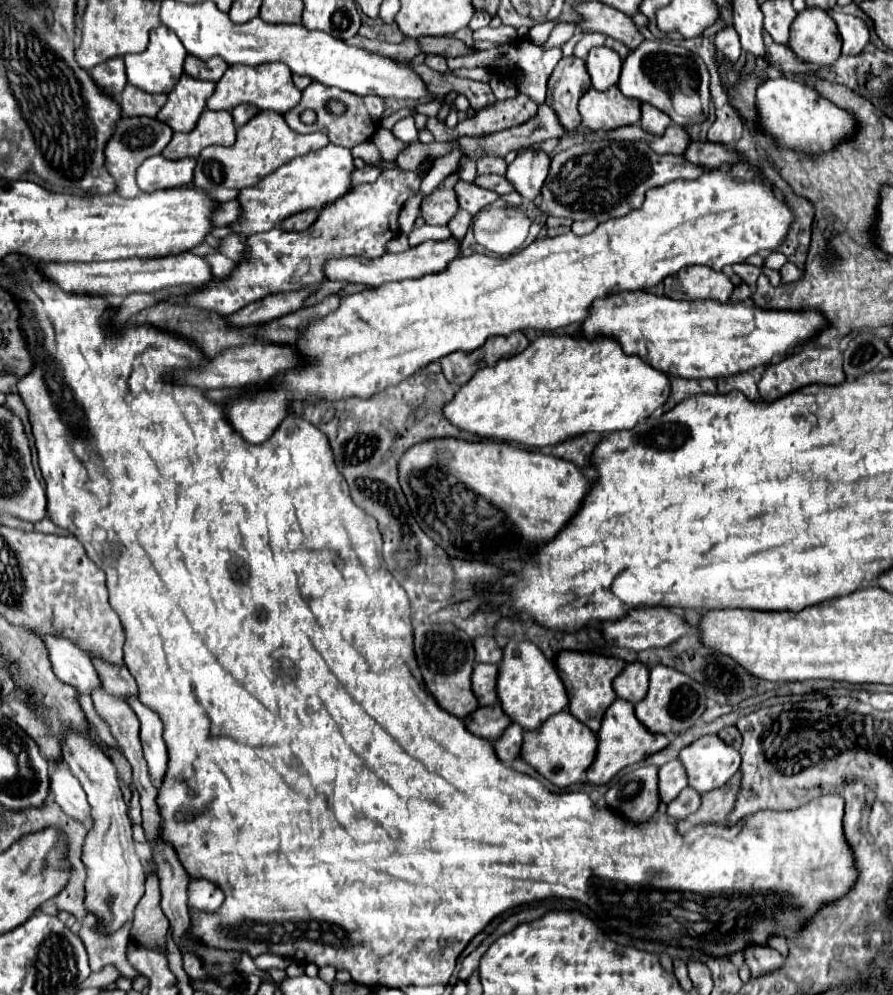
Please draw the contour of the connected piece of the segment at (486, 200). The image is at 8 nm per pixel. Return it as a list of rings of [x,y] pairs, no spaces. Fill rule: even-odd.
[[[458,181],[454,189],[456,189],[456,195],[458,195],[460,209],[468,211],[470,215],[476,215],[482,207],[486,207],[492,201],[498,199],[498,193],[486,191],[482,187],[478,187],[474,183],[466,183],[466,181]]]

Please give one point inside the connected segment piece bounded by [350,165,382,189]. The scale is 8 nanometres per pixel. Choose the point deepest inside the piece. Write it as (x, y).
(368, 174)

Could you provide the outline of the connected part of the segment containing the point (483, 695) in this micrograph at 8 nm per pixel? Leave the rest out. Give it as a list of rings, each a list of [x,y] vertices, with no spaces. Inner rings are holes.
[[[476,663],[474,665],[472,691],[474,691],[480,707],[498,703],[498,697],[496,697],[496,675],[498,675],[498,665],[488,665],[488,663]]]

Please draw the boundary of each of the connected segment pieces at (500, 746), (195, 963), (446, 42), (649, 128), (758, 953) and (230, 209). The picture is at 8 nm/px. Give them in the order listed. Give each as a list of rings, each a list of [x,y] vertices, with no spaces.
[[[510,725],[510,727],[506,727],[506,733],[502,733],[502,737],[498,741],[494,741],[496,757],[504,765],[510,765],[514,759],[518,759],[520,747],[522,747],[522,733],[524,731],[520,725]]]
[[[182,953],[182,959],[184,959],[184,971],[188,973],[188,977],[208,979],[206,973],[204,973],[204,969],[202,969],[202,963],[192,953]]]
[[[422,37],[420,45],[424,53],[434,53],[442,57],[460,57],[460,55],[474,53],[474,47],[464,45],[456,37]]]
[[[642,103],[642,129],[646,133],[654,133],[654,135],[664,133],[670,123],[672,123],[672,119],[666,113],[662,113],[660,109],[656,109],[650,103]]]
[[[748,945],[742,953],[744,953],[744,961],[750,967],[750,973],[754,977],[778,969],[778,965],[782,965],[782,961],[784,961],[784,957],[768,945]]]
[[[237,200],[221,203],[218,210],[212,215],[212,222],[218,227],[228,227],[234,223],[242,213],[242,208]]]

